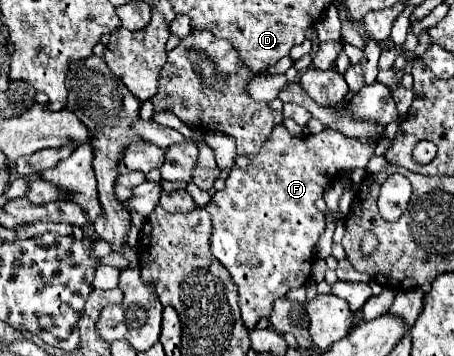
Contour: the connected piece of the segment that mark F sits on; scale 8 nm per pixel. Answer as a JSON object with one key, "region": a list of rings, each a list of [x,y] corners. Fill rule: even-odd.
{"region":[[[275,125],[273,127],[273,133],[269,135],[269,139],[265,141],[265,145],[261,147],[261,151],[255,155],[255,157],[237,157],[235,159],[235,167],[231,169],[229,177],[225,179],[225,189],[223,191],[217,191],[209,205],[205,207],[211,215],[211,221],[213,221],[213,233],[211,233],[211,253],[217,261],[221,261],[221,265],[231,273],[231,279],[233,283],[239,287],[239,309],[241,309],[241,319],[243,319],[243,325],[247,329],[253,329],[257,325],[257,321],[261,317],[269,317],[271,313],[271,305],[277,297],[285,297],[285,293],[293,287],[301,287],[309,281],[311,277],[311,265],[313,265],[313,251],[315,251],[315,245],[319,241],[319,235],[321,231],[325,229],[325,215],[315,207],[315,201],[323,197],[323,191],[331,185],[331,181],[341,175],[344,171],[353,169],[365,169],[369,159],[373,157],[375,153],[375,143],[369,141],[369,143],[363,143],[363,141],[357,141],[357,139],[351,139],[351,137],[345,137],[341,135],[337,129],[331,129],[331,127],[325,127],[321,133],[317,135],[307,135],[307,137],[293,137],[287,133],[287,129],[283,125]]]}

